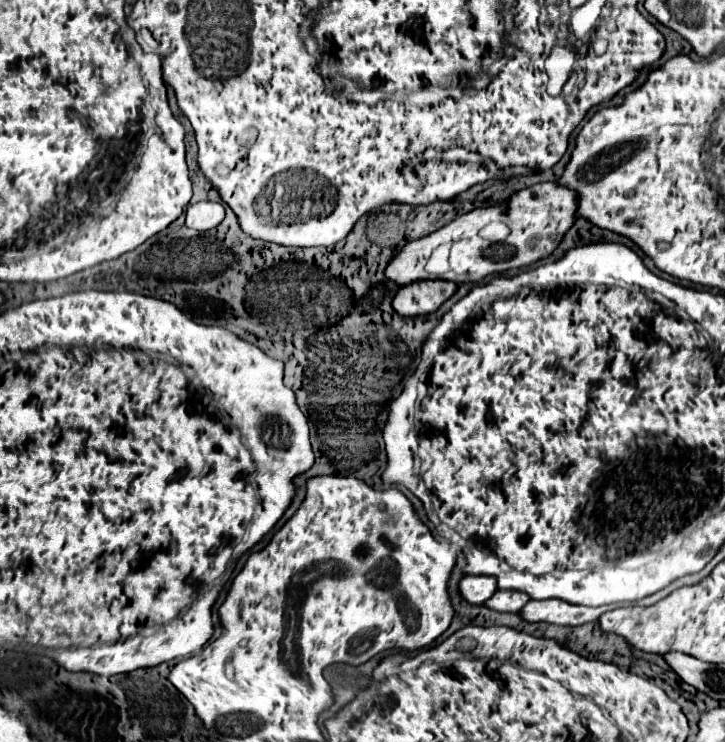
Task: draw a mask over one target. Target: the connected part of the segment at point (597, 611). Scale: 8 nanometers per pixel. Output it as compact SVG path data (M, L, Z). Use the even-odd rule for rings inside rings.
M530 600L520 610L520 616L526 622L546 622L554 626L580 626L598 620L600 614L614 608L616 608L614 604L586 608L586 606L574 606L560 600Z

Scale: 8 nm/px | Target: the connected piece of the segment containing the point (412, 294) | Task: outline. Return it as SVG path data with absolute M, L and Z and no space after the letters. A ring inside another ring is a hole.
M420 280L396 292L392 308L400 316L432 314L456 292L456 284L448 280Z

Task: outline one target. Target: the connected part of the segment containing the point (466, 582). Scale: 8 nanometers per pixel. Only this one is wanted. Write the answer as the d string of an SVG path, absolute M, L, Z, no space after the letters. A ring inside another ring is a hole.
M464 576L458 590L468 604L484 604L496 592L496 580L490 576Z

